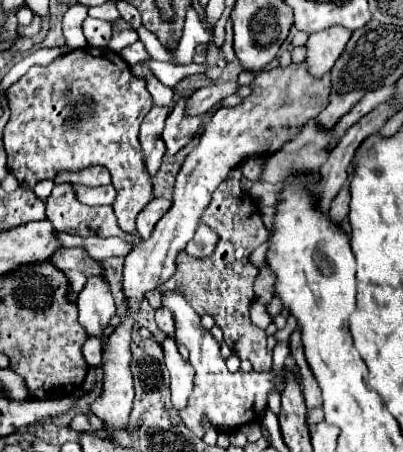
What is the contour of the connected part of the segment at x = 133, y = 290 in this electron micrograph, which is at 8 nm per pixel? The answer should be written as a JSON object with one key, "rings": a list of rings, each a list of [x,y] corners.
{"rings":[[[305,63],[289,65],[285,69],[275,67],[273,71],[261,71],[257,73],[251,87],[253,95],[247,97],[241,105],[221,107],[205,123],[199,145],[185,159],[177,175],[171,209],[161,217],[151,237],[143,239],[125,257],[123,291],[133,311],[137,311],[147,291],[153,291],[173,275],[177,255],[195,235],[201,213],[209,205],[211,193],[225,181],[225,175],[229,175],[229,171],[239,167],[245,159],[271,155],[279,149],[279,145],[291,141],[309,119],[315,119],[327,107],[327,97],[331,93],[329,73],[321,79],[315,79],[309,75]]]}

